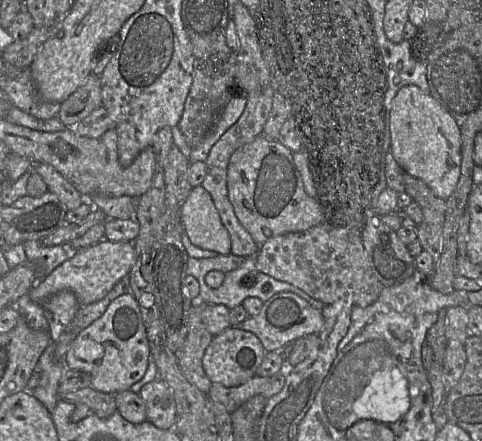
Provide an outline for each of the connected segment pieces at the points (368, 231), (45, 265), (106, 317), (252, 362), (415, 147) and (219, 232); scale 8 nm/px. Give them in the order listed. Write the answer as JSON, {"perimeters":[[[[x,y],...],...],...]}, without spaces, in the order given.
{"perimeters":[[[[374,208],[365,210],[364,224],[361,228],[361,239],[368,255],[376,278],[384,287],[403,283],[417,271],[415,257],[408,251],[407,245],[398,237],[396,231],[385,225]]],[[[27,240],[23,242],[23,245],[26,261],[33,264],[38,271],[37,281],[51,273],[76,251],[70,247],[70,244],[48,246],[41,240]]],[[[127,293],[112,300],[100,318],[75,335],[63,363],[66,368],[88,373],[95,390],[116,394],[143,378],[150,354],[139,305],[133,294]]],[[[229,327],[213,337],[203,355],[202,365],[212,383],[236,387],[256,376],[266,352],[255,334],[239,327]]],[[[406,85],[393,99],[389,127],[395,161],[405,172],[425,182],[436,196],[447,200],[461,171],[461,133],[455,119],[430,93]]],[[[202,185],[191,189],[180,207],[180,216],[193,245],[222,255],[231,253],[230,234],[210,193]]]]}

